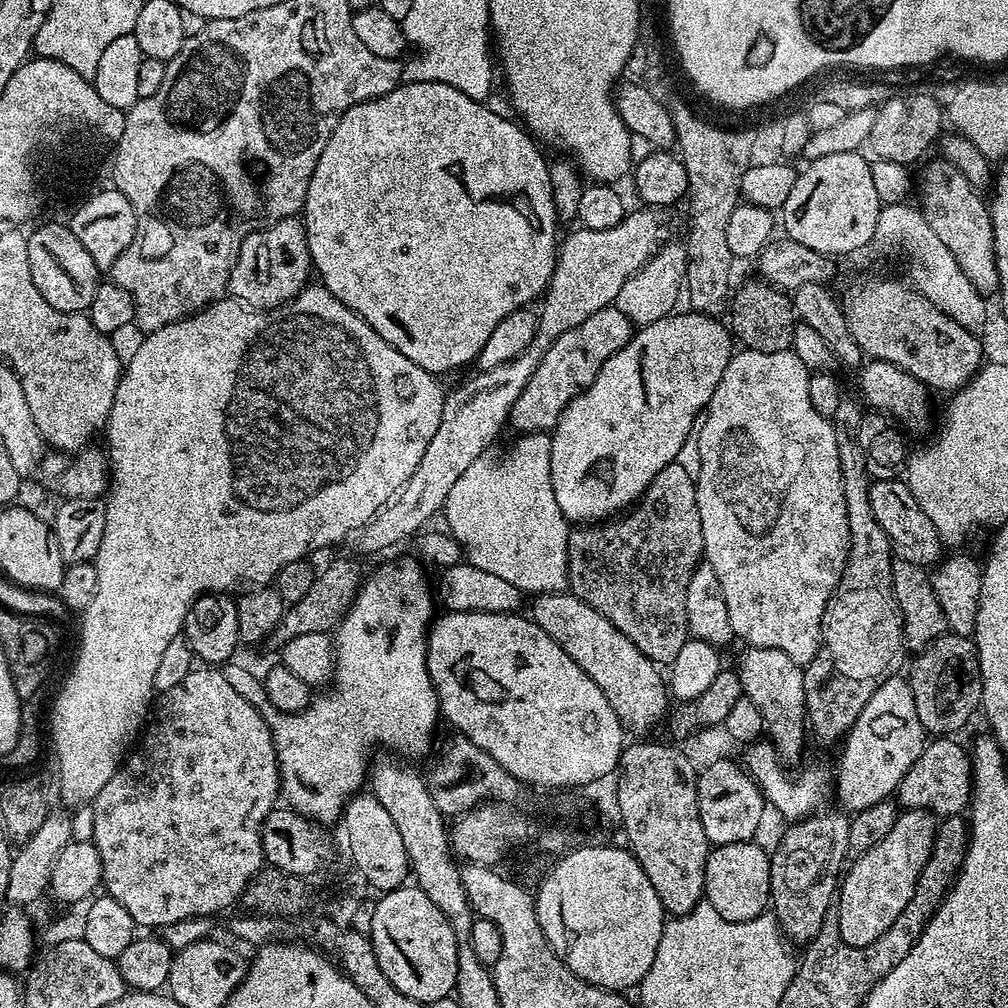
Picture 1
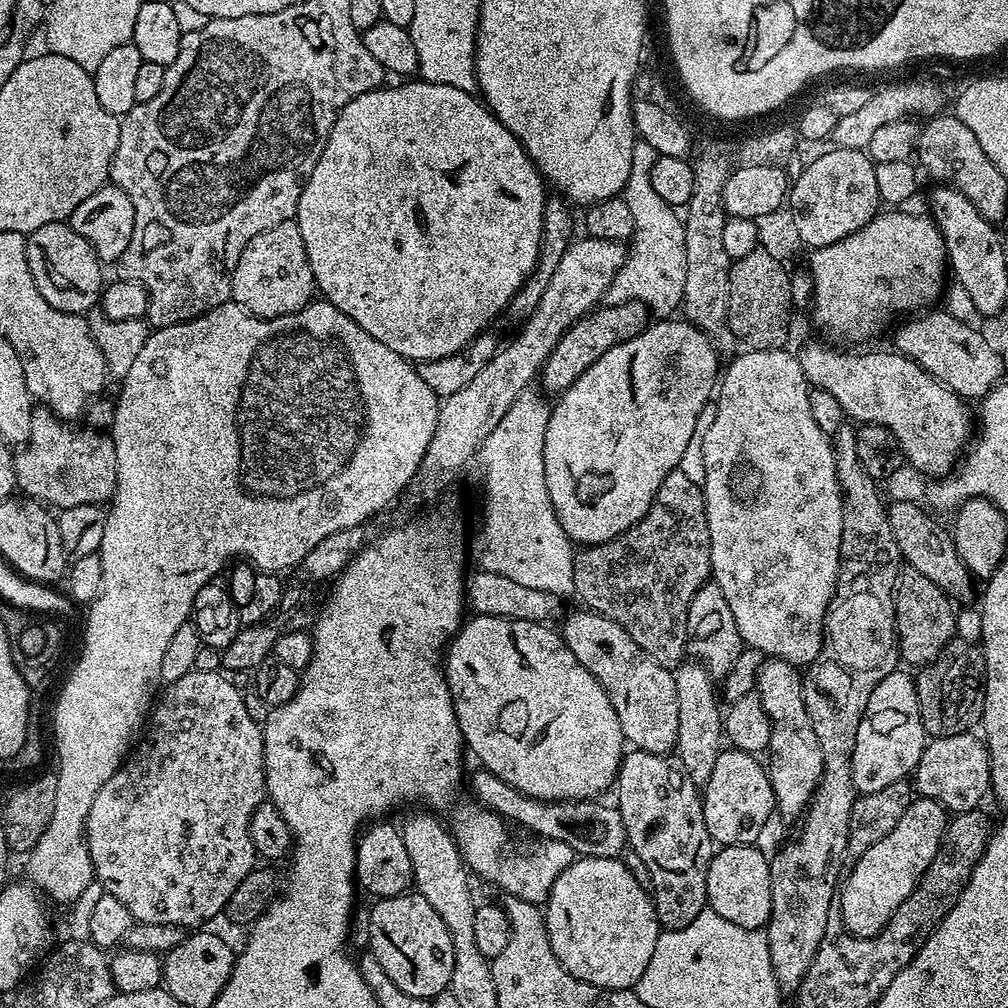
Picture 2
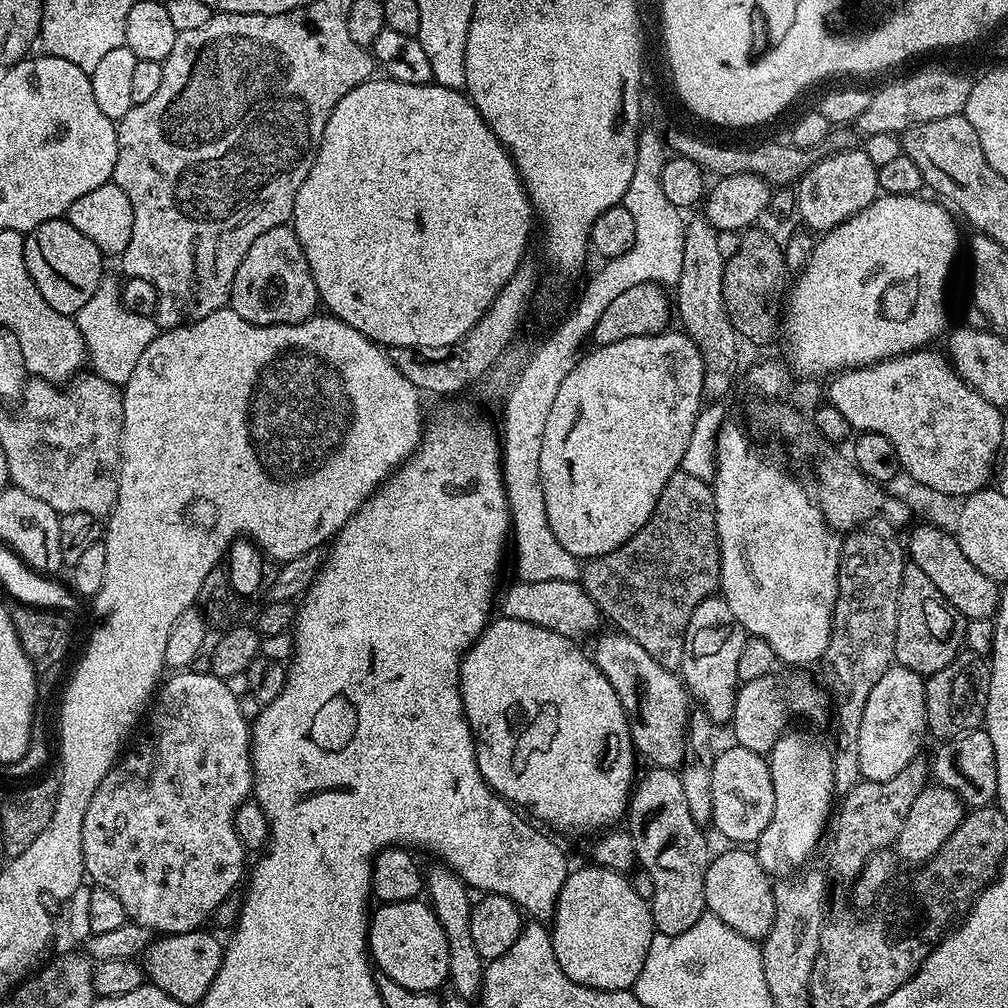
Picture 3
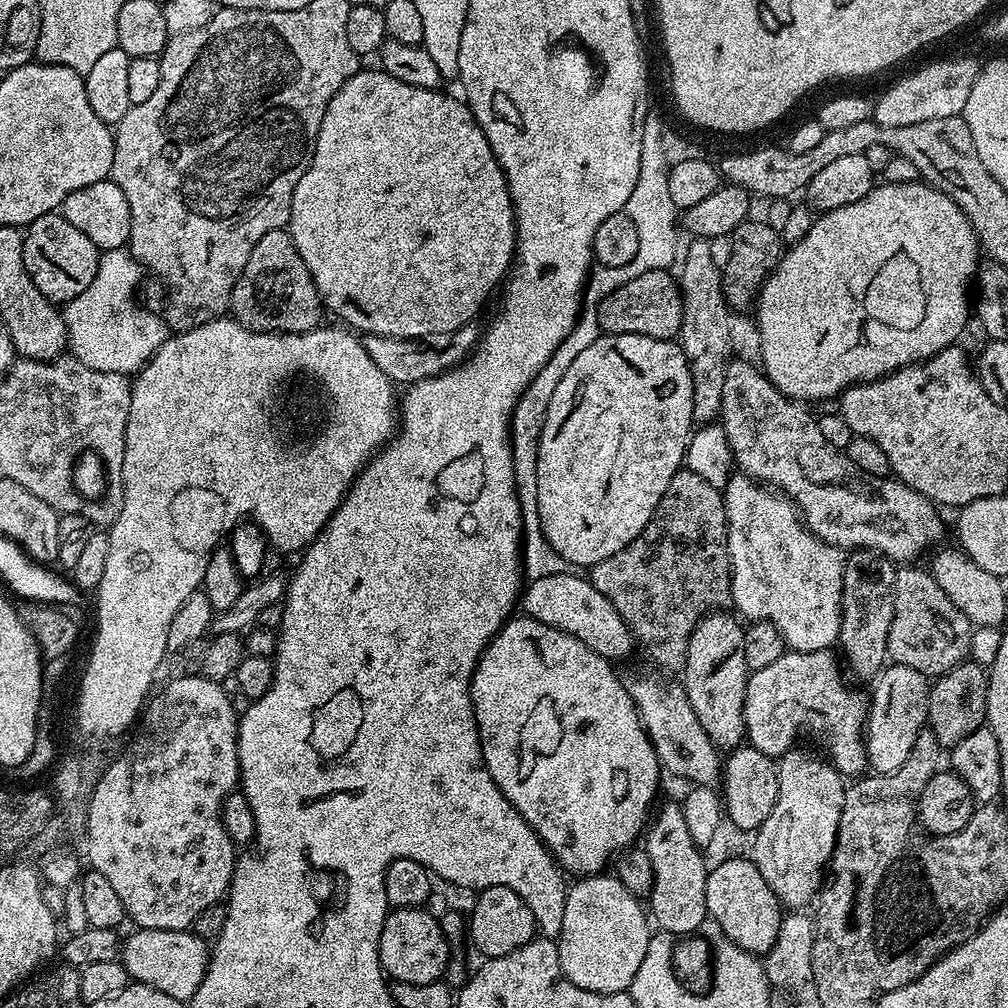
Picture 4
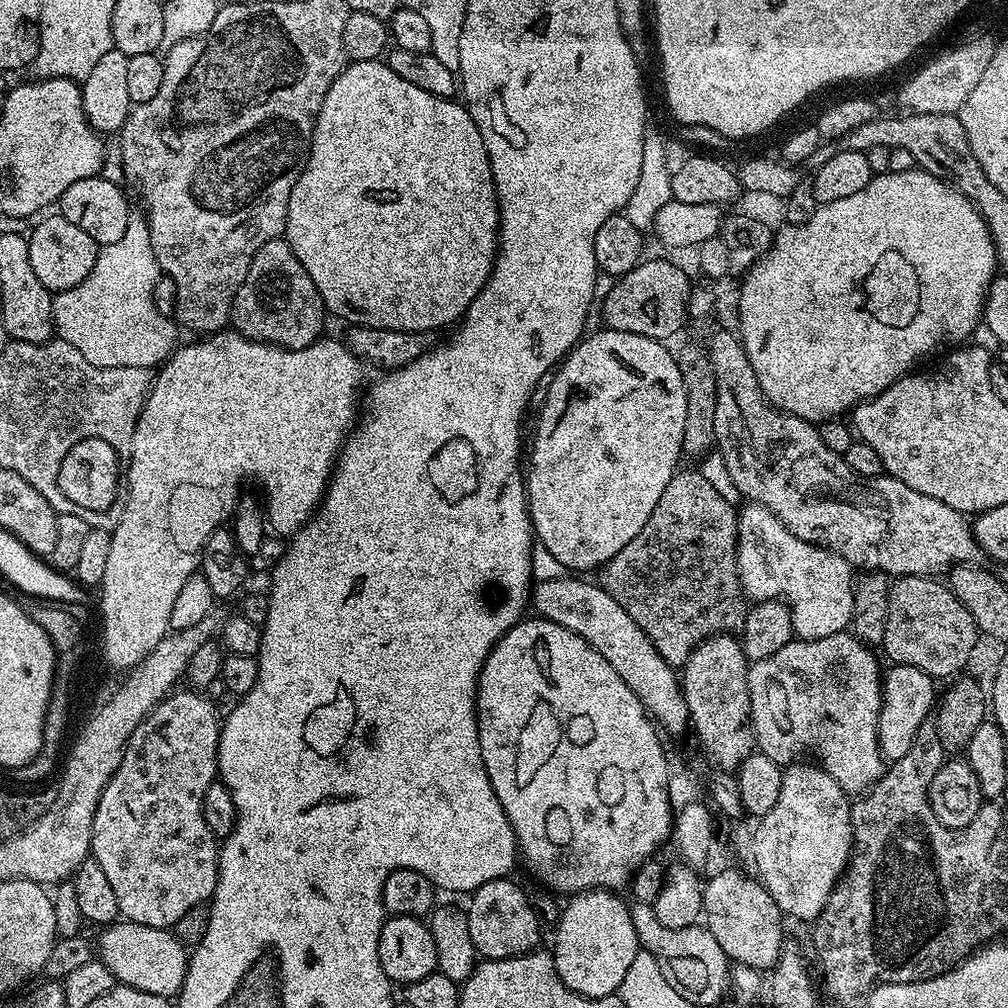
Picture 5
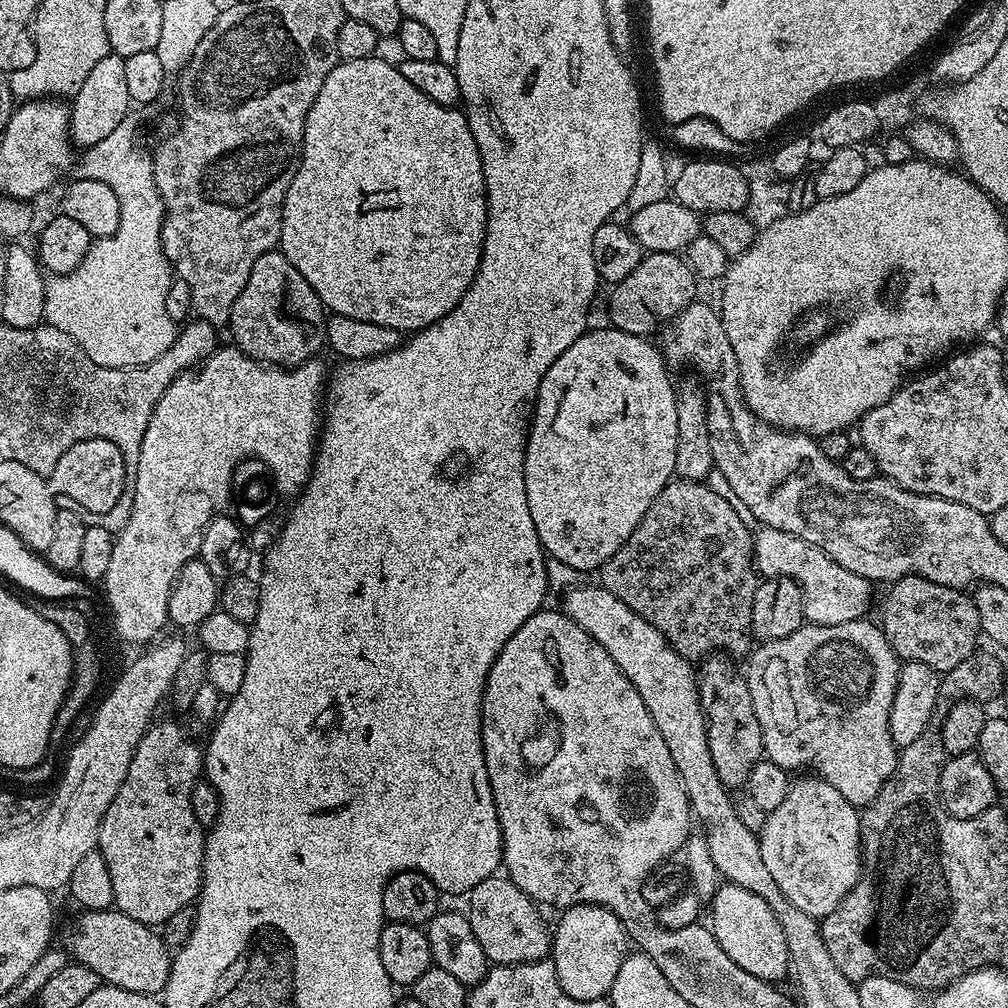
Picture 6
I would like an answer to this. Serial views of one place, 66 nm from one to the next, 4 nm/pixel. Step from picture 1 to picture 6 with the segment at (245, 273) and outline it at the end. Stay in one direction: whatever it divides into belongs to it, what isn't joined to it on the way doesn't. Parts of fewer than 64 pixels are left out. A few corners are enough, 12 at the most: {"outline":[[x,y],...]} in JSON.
{"outline":[[262,254],[234,302],[235,347],[265,364],[319,357],[326,309]]}

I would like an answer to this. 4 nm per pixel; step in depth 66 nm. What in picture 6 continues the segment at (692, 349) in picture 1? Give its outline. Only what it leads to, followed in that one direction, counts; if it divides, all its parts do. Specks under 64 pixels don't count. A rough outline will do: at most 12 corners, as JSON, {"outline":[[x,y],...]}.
{"outline":[[593,327],[536,391],[530,518],[599,570],[676,471],[651,339]]}

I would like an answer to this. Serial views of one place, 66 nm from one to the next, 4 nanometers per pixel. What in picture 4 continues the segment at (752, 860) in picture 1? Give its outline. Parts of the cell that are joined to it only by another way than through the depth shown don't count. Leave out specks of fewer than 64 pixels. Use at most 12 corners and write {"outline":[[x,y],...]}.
{"outline":[[751,859],[706,878],[709,917],[742,950],[774,946],[782,905]]}

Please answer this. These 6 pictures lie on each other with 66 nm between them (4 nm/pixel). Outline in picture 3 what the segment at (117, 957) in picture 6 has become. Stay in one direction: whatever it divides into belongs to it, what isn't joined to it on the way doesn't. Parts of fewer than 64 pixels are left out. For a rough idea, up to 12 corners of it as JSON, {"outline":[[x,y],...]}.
{"outline":[[204,931],[161,935],[144,975],[186,1006],[199,1005],[224,957]]}

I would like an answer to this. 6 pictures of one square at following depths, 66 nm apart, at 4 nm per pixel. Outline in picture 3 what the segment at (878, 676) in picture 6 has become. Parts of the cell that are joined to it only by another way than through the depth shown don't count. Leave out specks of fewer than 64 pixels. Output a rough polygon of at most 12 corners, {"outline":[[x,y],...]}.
{"outline":[[769,674],[736,689],[735,743],[761,754],[788,715],[827,721],[815,679]]}

